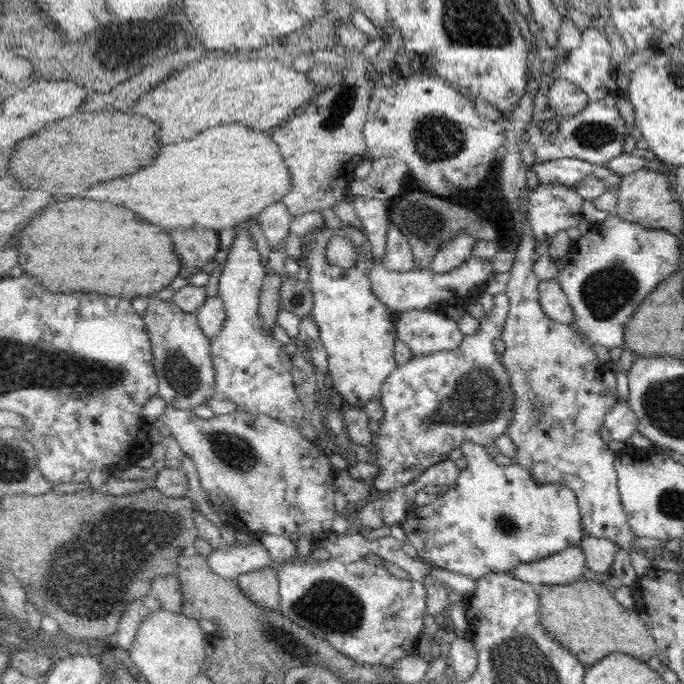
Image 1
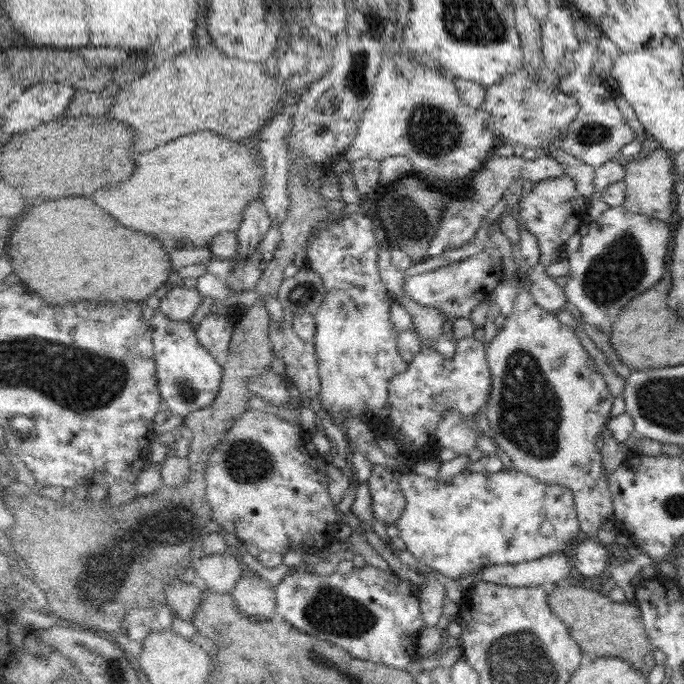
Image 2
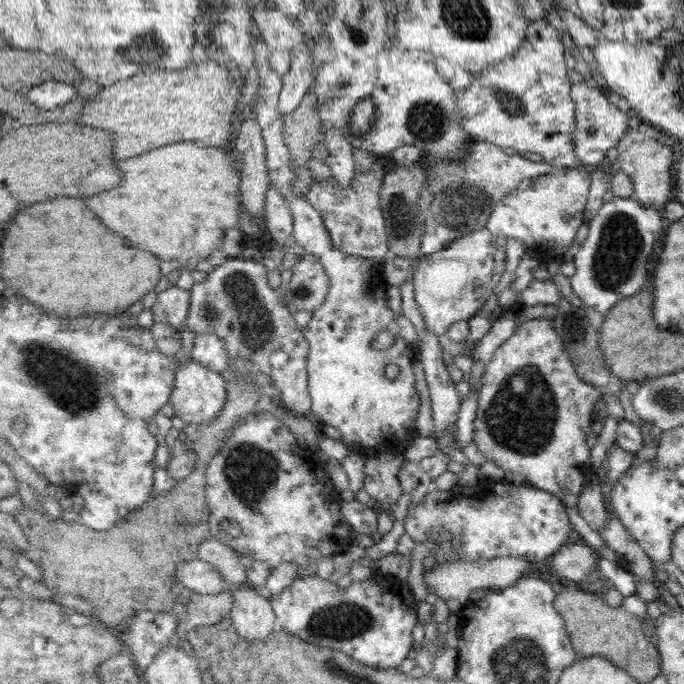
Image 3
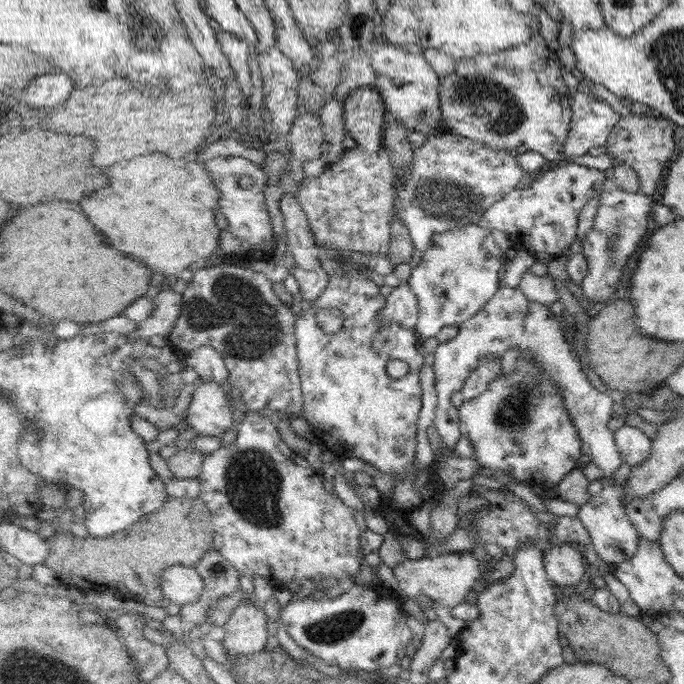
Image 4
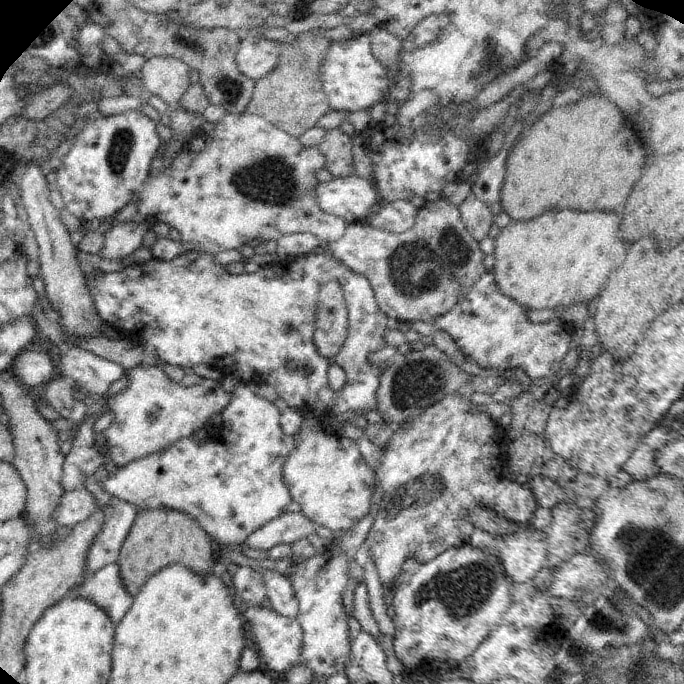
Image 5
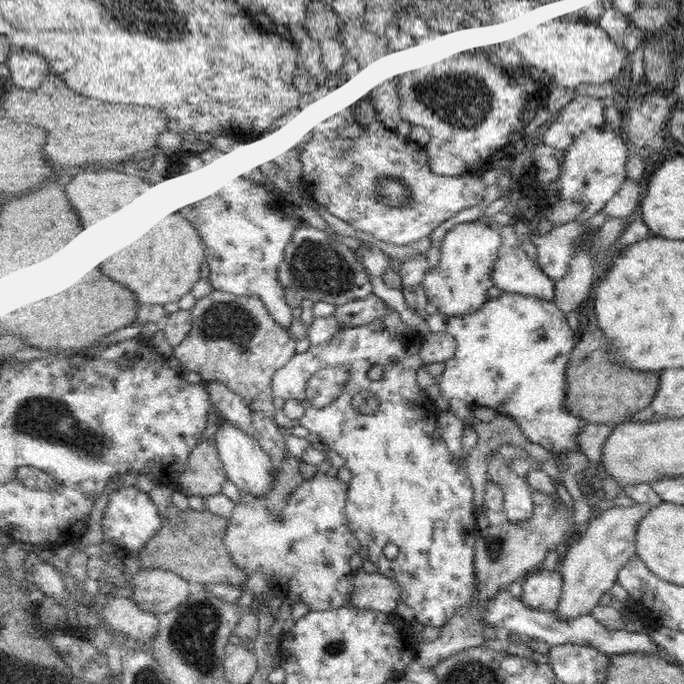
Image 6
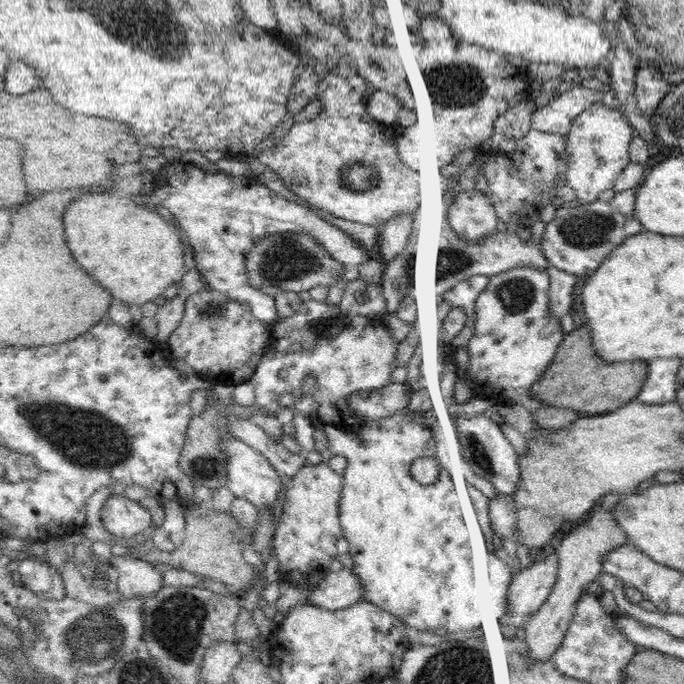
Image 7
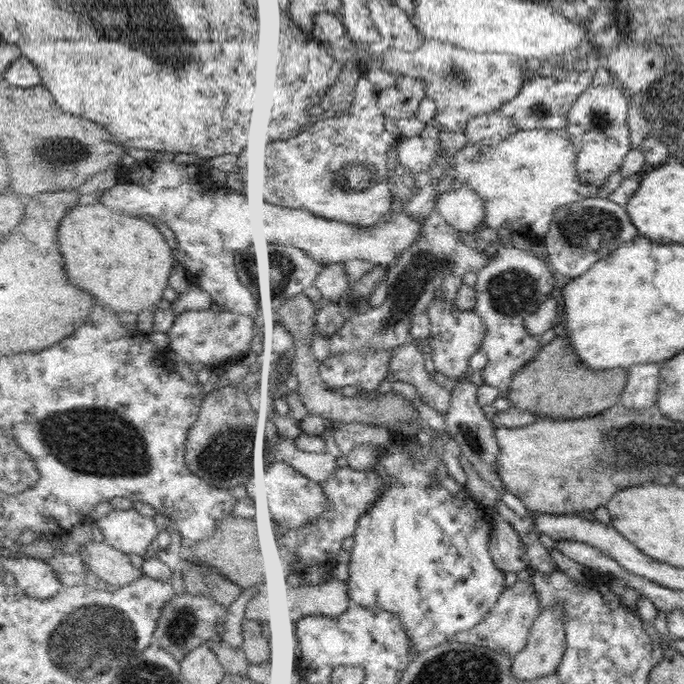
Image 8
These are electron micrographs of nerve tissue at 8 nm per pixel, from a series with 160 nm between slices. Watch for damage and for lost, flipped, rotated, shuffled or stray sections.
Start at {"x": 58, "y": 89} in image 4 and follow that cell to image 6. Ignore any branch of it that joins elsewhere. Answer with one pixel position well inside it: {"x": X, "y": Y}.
{"x": 28, "y": 70}

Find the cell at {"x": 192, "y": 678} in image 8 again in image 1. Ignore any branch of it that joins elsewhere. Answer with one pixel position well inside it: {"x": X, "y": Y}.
{"x": 262, "y": 587}

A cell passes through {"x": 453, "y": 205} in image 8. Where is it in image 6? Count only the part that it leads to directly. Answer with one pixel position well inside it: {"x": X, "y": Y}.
{"x": 459, "y": 285}

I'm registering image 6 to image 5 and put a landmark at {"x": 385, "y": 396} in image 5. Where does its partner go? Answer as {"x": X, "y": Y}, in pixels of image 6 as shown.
{"x": 365, "y": 289}

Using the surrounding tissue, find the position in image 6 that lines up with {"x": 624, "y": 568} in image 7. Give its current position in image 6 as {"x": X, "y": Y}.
{"x": 622, "y": 582}

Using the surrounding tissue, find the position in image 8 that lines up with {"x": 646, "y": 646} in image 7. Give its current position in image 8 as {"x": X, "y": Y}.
{"x": 653, "y": 647}

